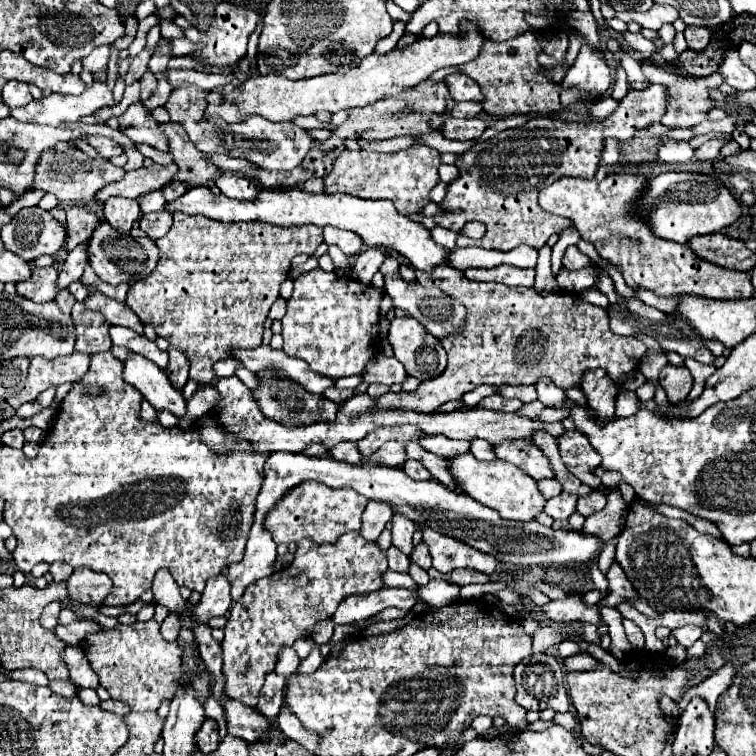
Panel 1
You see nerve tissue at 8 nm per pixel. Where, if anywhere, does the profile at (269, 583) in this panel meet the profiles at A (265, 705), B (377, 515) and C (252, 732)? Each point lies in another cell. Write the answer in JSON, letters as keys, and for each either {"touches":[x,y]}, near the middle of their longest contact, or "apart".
{"A":{"touches":[261,687]},"B":{"touches":[365,538]},"C":{"touches":[239,701]}}

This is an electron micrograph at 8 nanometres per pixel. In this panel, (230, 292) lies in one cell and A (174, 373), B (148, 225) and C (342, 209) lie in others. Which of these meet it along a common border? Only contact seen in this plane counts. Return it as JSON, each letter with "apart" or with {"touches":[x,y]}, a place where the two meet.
{"A":{"touches":[186,356]},"B":{"touches":[169,229]},"C":{"touches":[248,221]}}

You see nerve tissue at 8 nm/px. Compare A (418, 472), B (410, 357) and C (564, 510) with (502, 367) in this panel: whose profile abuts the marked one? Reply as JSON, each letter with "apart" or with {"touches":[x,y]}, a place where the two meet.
{"A":"apart","B":{"touches":[446,363]},"C":"apart"}

